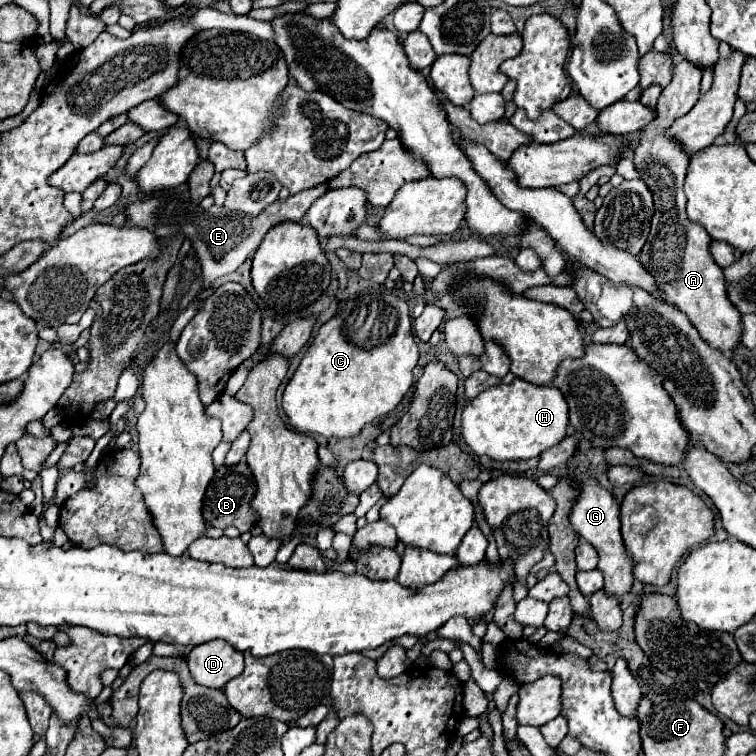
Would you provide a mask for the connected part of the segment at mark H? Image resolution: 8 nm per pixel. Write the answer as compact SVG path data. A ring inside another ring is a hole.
M514 378L512 384L498 384L498 386L486 388L476 398L468 400L462 412L462 436L470 446L470 450L476 456L488 456L500 462L538 456L546 448L552 448L554 444L558 444L566 436L566 428L568 428L568 404L562 392L554 386L534 386L520 378Z

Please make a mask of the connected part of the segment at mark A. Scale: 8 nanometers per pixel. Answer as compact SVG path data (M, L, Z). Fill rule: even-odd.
M680 60L674 66L672 82L662 90L658 106L656 106L656 120L638 132L640 144L632 154L634 166L640 178L648 184L652 198L654 198L654 218L650 236L638 254L640 264L648 274L654 276L660 296L680 308L690 322L696 326L700 336L712 346L722 352L734 350L740 344L740 312L732 308L732 302L726 294L726 280L722 268L712 260L712 238L704 228L696 222L688 220L686 216L686 196L682 192L682 184L686 178L686 170L690 164L690 156L684 152L680 142L674 142L666 136L668 128L690 108L698 102L702 72L698 66Z

